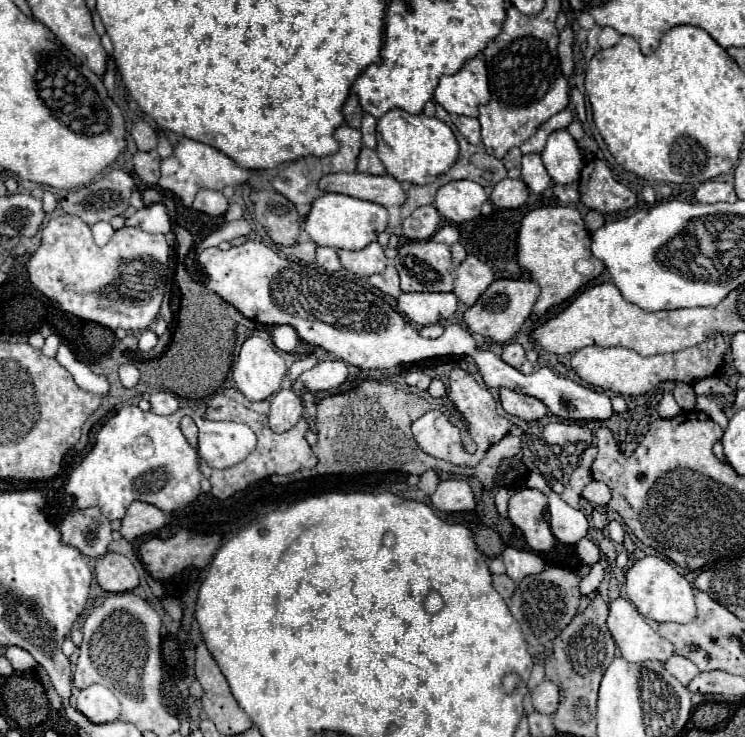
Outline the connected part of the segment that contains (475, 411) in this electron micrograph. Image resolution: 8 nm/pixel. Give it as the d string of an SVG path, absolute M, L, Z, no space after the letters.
M453 368L449 374L449 392L447 398L451 400L451 404L455 406L455 410L459 410L463 414L463 420L467 422L467 432L473 438L473 442L477 444L477 458L483 458L485 452L497 444L501 438L505 438L509 434L509 430L515 426L509 418L503 418L497 414L495 410L495 398L491 396L491 392L477 384L477 380L465 372L463 368Z

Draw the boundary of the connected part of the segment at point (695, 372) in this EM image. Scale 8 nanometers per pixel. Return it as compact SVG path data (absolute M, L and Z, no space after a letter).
M723 336L709 338L693 348L685 348L681 352L673 354L659 354L659 356L641 356L635 350L627 348L601 348L601 346L587 346L581 348L579 352L573 354L571 358L571 368L587 382L593 386L599 386L603 390L613 390L623 396L639 396L661 382L685 382L685 384L695 384L703 378L719 374L727 358L727 346Z

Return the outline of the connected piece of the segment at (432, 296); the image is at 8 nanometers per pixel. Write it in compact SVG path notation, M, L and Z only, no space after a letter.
M441 292L401 294L397 298L397 310L405 314L413 324L429 326L451 318L457 310L457 298L455 294Z

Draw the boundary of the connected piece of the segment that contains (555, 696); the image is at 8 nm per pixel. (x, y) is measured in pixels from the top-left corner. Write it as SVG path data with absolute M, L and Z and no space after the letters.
M543 680L531 692L531 698L533 698L533 708L539 714L553 714L557 710L557 704L559 704L559 690L557 690L557 686L553 682Z

